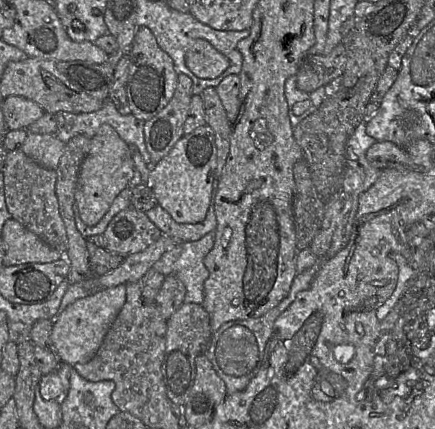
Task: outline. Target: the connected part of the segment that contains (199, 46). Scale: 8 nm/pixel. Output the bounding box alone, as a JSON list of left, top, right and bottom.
[185,39,229,79]

